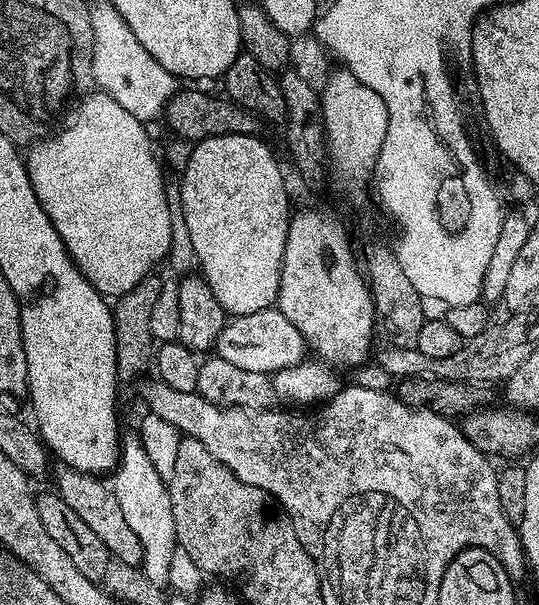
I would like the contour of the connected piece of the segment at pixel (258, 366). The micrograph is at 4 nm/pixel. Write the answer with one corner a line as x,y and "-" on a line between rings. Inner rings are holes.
273,307
229,319
217,336
213,351
216,356
244,370
271,375
303,363
308,345
296,326
277,307

